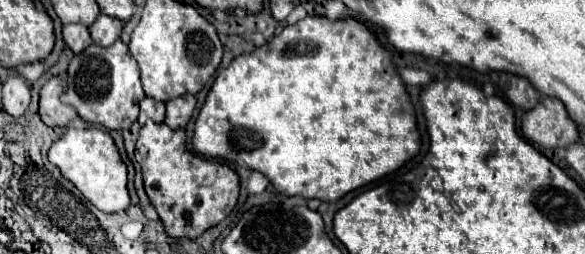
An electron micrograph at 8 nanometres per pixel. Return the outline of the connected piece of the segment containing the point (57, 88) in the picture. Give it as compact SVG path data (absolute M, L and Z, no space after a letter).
M52 77L40 91L40 119L48 127L68 127L72 117L78 113L60 101L60 95L66 91L66 81Z

